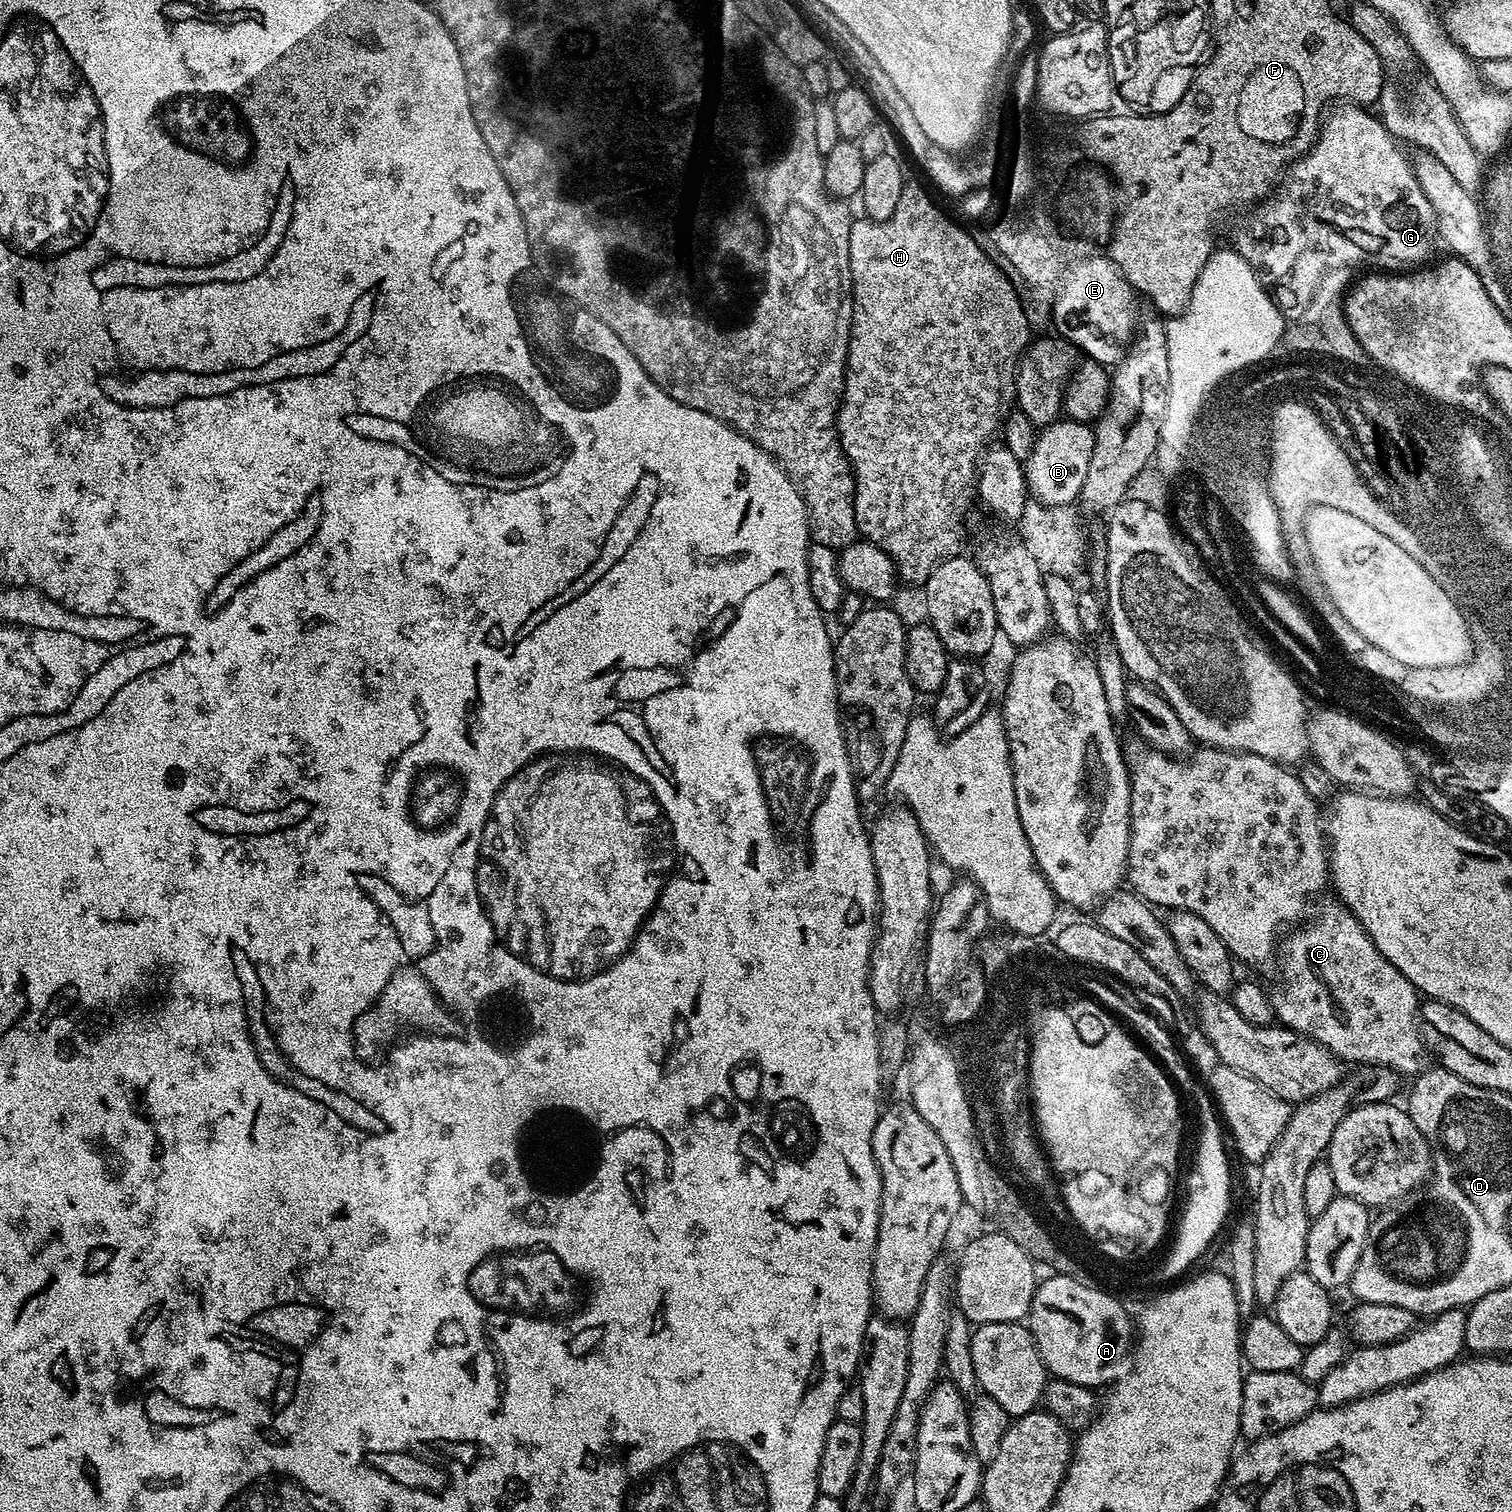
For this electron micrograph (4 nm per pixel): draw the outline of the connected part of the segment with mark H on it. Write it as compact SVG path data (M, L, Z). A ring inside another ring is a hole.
M905 179L901 186L901 197L898 198L894 212L885 221L878 221L869 218L853 219L850 226L850 270L852 271L852 341L848 347L848 370L844 373L844 399L840 402L840 411L836 414L836 433L840 436L840 445L848 459L852 462L852 473L856 479L856 489L854 490L854 518L856 519L857 533L871 544L876 544L886 554L892 556L892 561L896 563L896 575L901 581L908 584L923 586L934 574L934 570L952 556L959 556L964 549L964 515L968 512L968 499L973 499L974 493L978 488L978 461L982 453L997 439L998 433L1003 429L1004 422L1008 418L1009 412L1013 411L1016 399L1016 372L1019 368L1022 357L1030 347L1030 325L1024 307L1020 301L1020 295L1016 293L1016 286L1012 283L1009 273L1005 271L999 263L996 264L984 253L984 248L963 228L960 224L955 224L934 201L928 197L928 192L916 180Z

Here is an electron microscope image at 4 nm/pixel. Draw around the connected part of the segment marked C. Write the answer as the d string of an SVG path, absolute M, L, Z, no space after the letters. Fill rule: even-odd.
M1339 902L1333 904L1324 904L1320 909L1307 921L1308 928L1305 926L1296 926L1291 929L1283 937L1282 943L1278 948L1278 964L1280 960L1280 989L1275 993L1271 993L1270 999L1272 1008L1276 1011L1276 1020L1281 1025L1290 1030L1294 1030L1298 1034L1302 1034L1306 1038L1310 1038L1314 1042L1318 1042L1326 1050L1330 1050L1340 1059L1341 1062L1347 1062L1352 1066L1379 1066L1382 1068L1390 1068L1393 1072L1401 1077L1415 1078L1425 1071L1424 1056L1426 1057L1426 1045L1424 1037L1420 1035L1420 1024L1418 1017L1420 1014L1421 997L1418 995L1416 987L1402 974L1402 970L1398 970L1385 956L1380 953L1378 946L1374 946L1374 942L1366 934L1366 930L1358 922L1358 918L1354 918L1354 914L1345 908Z

